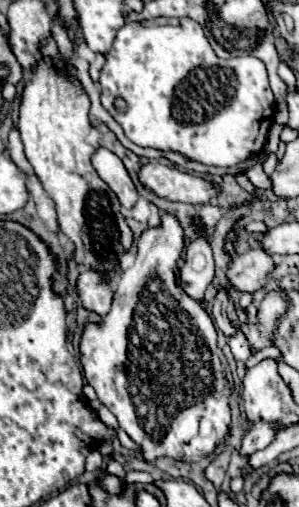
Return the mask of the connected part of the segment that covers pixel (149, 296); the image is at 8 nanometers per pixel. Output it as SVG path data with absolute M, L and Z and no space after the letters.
M160 212L160 226L156 228L146 228L140 238L138 238L138 254L136 254L136 262L134 266L130 266L128 270L120 272L116 278L114 278L114 304L112 304L112 310L102 316L100 322L88 322L84 326L84 332L82 332L82 338L80 338L80 362L82 362L82 368L84 368L84 376L88 380L88 384L96 390L98 394L98 400L110 408L110 412L118 418L118 424L120 428L134 440L142 446L142 456L148 460L148 462L154 462L156 458L160 456L168 456L168 458L174 458L174 460L182 460L182 462L200 462L202 458L214 454L216 446L224 442L226 434L228 434L228 428L230 428L230 404L228 404L228 398L230 398L230 386L228 386L228 380L222 372L222 362L220 362L220 350L216 346L216 328L214 328L214 322L212 318L208 316L208 312L194 300L190 298L184 288L180 286L178 282L178 276L176 276L176 262L180 258L184 250L184 230L178 222L178 218L170 212Z

